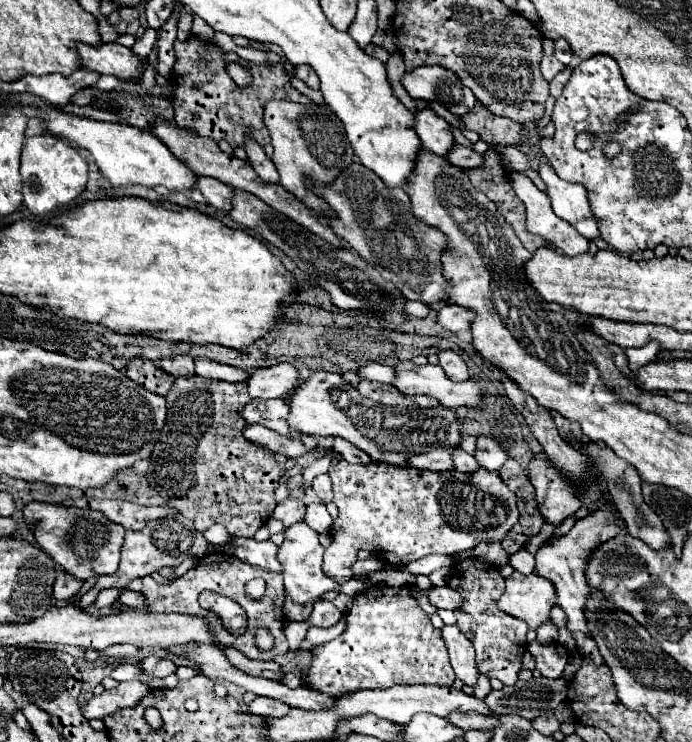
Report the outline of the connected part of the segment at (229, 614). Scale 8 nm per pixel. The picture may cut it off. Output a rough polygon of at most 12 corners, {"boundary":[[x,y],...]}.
{"boundary":[[204,592],[204,608],[218,614],[232,634],[244,632],[238,602]]}

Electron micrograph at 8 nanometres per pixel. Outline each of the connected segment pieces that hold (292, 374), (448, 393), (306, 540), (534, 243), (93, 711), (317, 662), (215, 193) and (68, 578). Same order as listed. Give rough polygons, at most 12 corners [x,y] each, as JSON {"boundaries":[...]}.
{"boundaries":[[[292,364],[250,370],[252,398],[282,398],[300,384]],[[394,366],[402,394],[426,394],[452,410],[480,408],[478,384],[454,384],[440,366]],[[306,522],[284,532],[278,562],[286,594],[304,604],[336,586]],[[488,152],[486,168],[466,170],[498,212],[526,250],[546,240],[526,230],[526,208],[510,188],[506,170]],[[138,680],[92,696],[80,712],[86,720],[132,708],[148,688]],[[408,586],[366,588],[306,682],[340,698],[452,686],[440,630]],[[198,178],[196,186],[218,210],[230,212],[232,190],[216,178]],[[60,572],[54,582],[54,598],[70,600],[82,588],[72,574]]]}

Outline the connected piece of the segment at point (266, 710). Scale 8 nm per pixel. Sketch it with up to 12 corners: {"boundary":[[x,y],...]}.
{"boundary":[[256,698],[250,714],[264,718],[286,716],[290,706],[270,698]]}

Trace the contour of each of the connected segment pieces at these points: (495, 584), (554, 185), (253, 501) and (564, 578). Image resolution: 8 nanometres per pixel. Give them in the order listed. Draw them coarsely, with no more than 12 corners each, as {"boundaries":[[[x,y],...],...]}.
{"boundaries":[[[472,558],[448,586],[478,672],[514,686],[528,626],[496,606],[504,578]],[[552,166],[540,178],[552,210],[584,238],[598,238],[586,188]],[[176,378],[150,486],[248,538],[284,468],[240,440],[246,382]],[[606,514],[578,520],[536,552],[570,632],[588,634],[586,564],[622,530]]]}

